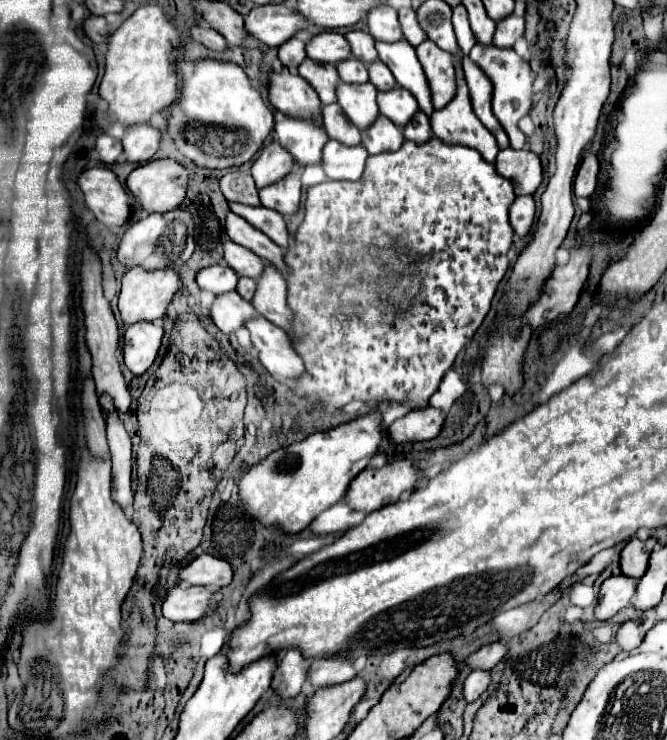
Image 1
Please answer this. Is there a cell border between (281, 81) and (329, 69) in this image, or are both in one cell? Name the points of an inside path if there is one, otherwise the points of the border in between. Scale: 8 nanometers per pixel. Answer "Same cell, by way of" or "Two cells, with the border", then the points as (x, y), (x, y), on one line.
Two cells, with the border (298, 73), (299, 76), (302, 76), (314, 88), (314, 91), (317, 92), (318, 99), (321, 101), (322, 105)

